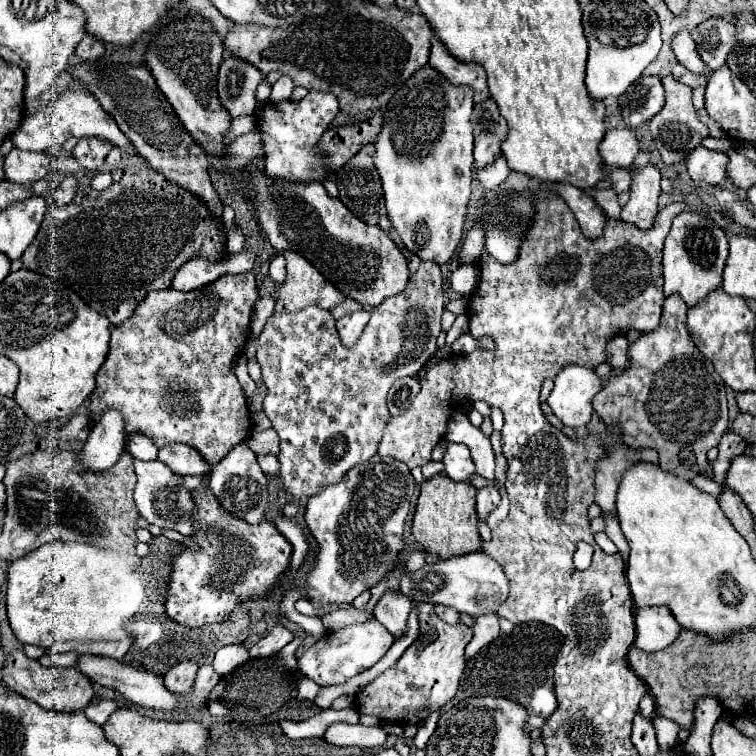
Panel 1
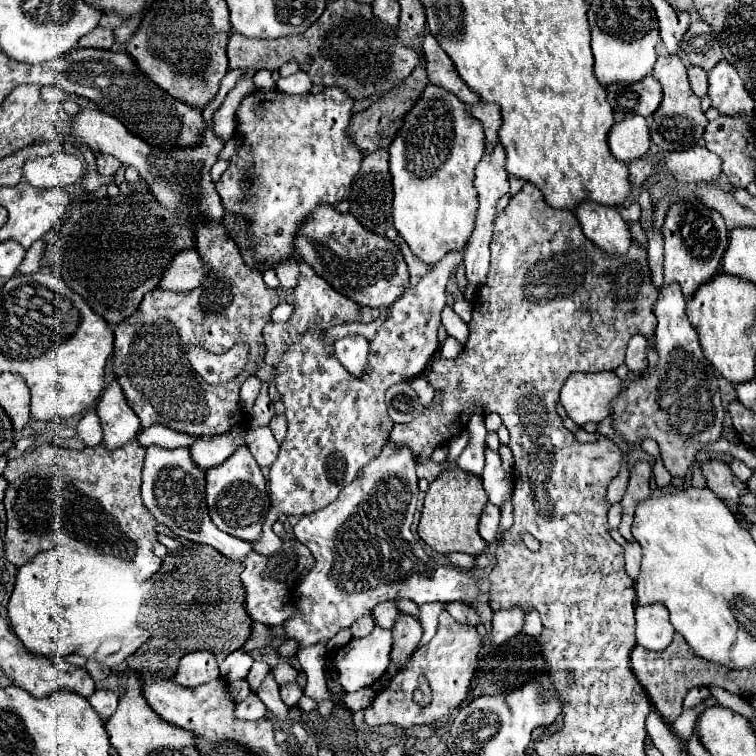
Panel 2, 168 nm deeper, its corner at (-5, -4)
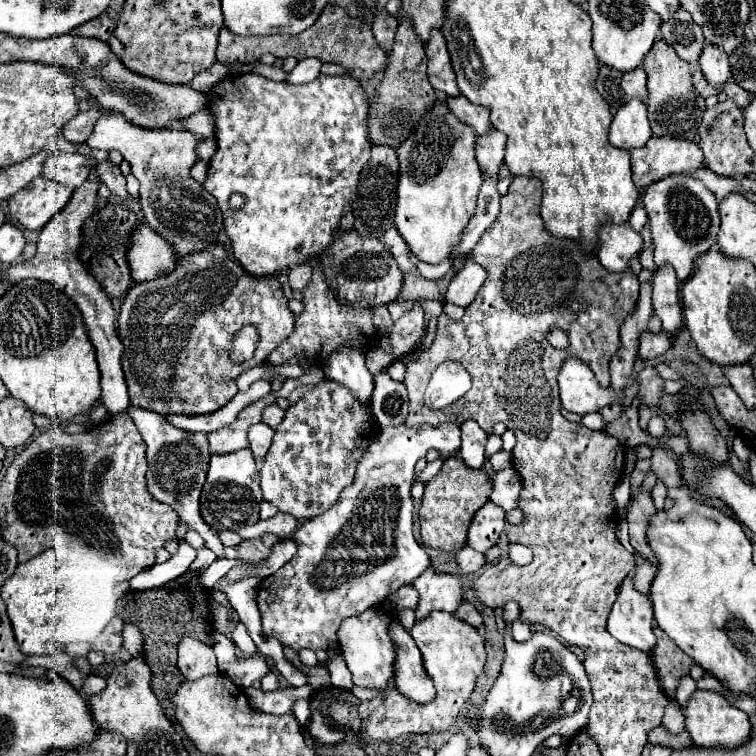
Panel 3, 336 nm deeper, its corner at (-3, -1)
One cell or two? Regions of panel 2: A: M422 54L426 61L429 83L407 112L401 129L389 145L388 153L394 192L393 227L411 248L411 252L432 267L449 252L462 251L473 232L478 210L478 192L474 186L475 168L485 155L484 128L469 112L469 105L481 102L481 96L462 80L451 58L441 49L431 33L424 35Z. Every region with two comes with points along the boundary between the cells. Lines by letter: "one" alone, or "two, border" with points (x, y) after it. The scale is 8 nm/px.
A: two, border (429, 83), (432, 82), (443, 87), (468, 105)

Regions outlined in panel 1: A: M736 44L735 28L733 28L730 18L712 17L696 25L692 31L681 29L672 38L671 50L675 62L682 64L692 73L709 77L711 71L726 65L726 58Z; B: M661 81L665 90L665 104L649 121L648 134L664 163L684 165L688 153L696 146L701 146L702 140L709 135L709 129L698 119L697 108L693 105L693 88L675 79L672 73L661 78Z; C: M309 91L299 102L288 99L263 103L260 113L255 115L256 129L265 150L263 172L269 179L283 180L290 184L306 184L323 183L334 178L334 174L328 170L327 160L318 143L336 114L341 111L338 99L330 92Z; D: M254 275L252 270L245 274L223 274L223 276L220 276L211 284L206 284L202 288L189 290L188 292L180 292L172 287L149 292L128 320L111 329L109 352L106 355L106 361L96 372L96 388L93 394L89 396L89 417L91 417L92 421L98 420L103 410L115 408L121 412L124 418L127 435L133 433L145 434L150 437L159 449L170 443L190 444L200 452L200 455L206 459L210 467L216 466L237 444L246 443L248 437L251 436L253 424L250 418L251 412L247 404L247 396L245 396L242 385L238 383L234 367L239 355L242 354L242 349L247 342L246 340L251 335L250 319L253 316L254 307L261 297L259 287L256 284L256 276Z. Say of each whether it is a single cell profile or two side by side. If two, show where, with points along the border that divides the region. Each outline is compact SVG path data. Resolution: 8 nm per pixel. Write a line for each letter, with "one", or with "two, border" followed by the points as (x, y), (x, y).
A: two, border (690, 31), (689, 34), (695, 44), (695, 50), (703, 64), (710, 71)
B: one
C: one
D: one

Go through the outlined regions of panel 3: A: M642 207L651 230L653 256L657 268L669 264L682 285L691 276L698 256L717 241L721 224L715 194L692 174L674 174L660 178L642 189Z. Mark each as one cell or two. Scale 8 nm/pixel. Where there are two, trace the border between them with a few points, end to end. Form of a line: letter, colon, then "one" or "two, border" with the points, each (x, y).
A: one

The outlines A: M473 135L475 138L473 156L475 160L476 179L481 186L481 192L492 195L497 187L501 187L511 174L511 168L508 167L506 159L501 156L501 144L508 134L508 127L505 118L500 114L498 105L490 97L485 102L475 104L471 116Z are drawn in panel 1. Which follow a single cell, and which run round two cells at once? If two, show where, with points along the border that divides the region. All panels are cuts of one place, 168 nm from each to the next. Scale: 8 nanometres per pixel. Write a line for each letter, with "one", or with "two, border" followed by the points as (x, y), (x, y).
A: two, border (500, 155), (486, 166), (476, 169)

